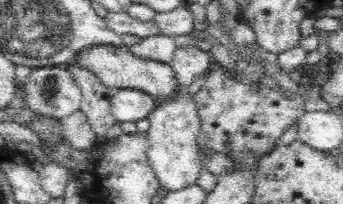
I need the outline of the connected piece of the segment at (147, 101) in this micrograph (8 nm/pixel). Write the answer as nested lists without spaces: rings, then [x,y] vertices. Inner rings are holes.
[[[119,88],[111,95],[111,115],[116,122],[136,122],[147,119],[155,109],[156,100],[133,88]]]

